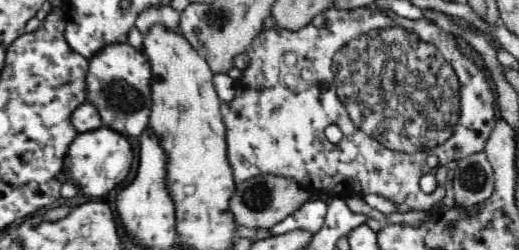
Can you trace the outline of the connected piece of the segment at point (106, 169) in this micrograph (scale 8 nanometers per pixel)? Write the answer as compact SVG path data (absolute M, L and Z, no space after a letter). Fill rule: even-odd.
M105 126L79 133L69 145L64 162L67 182L76 186L77 192L97 197L120 186L127 178L131 164L133 164L133 150L127 136Z

